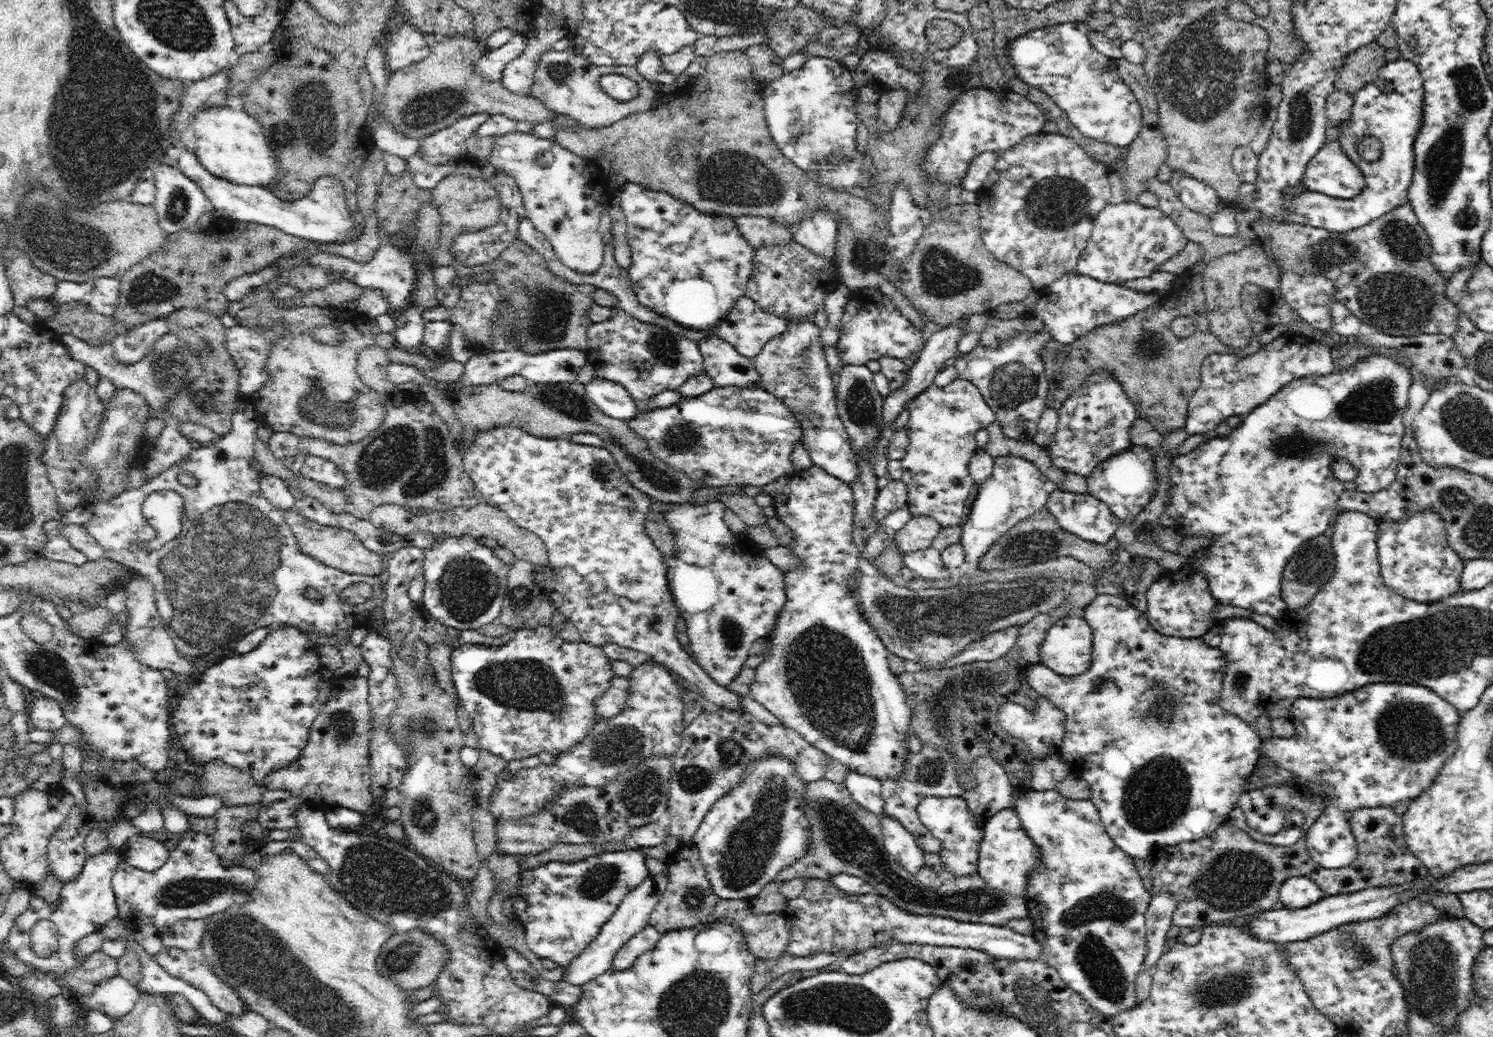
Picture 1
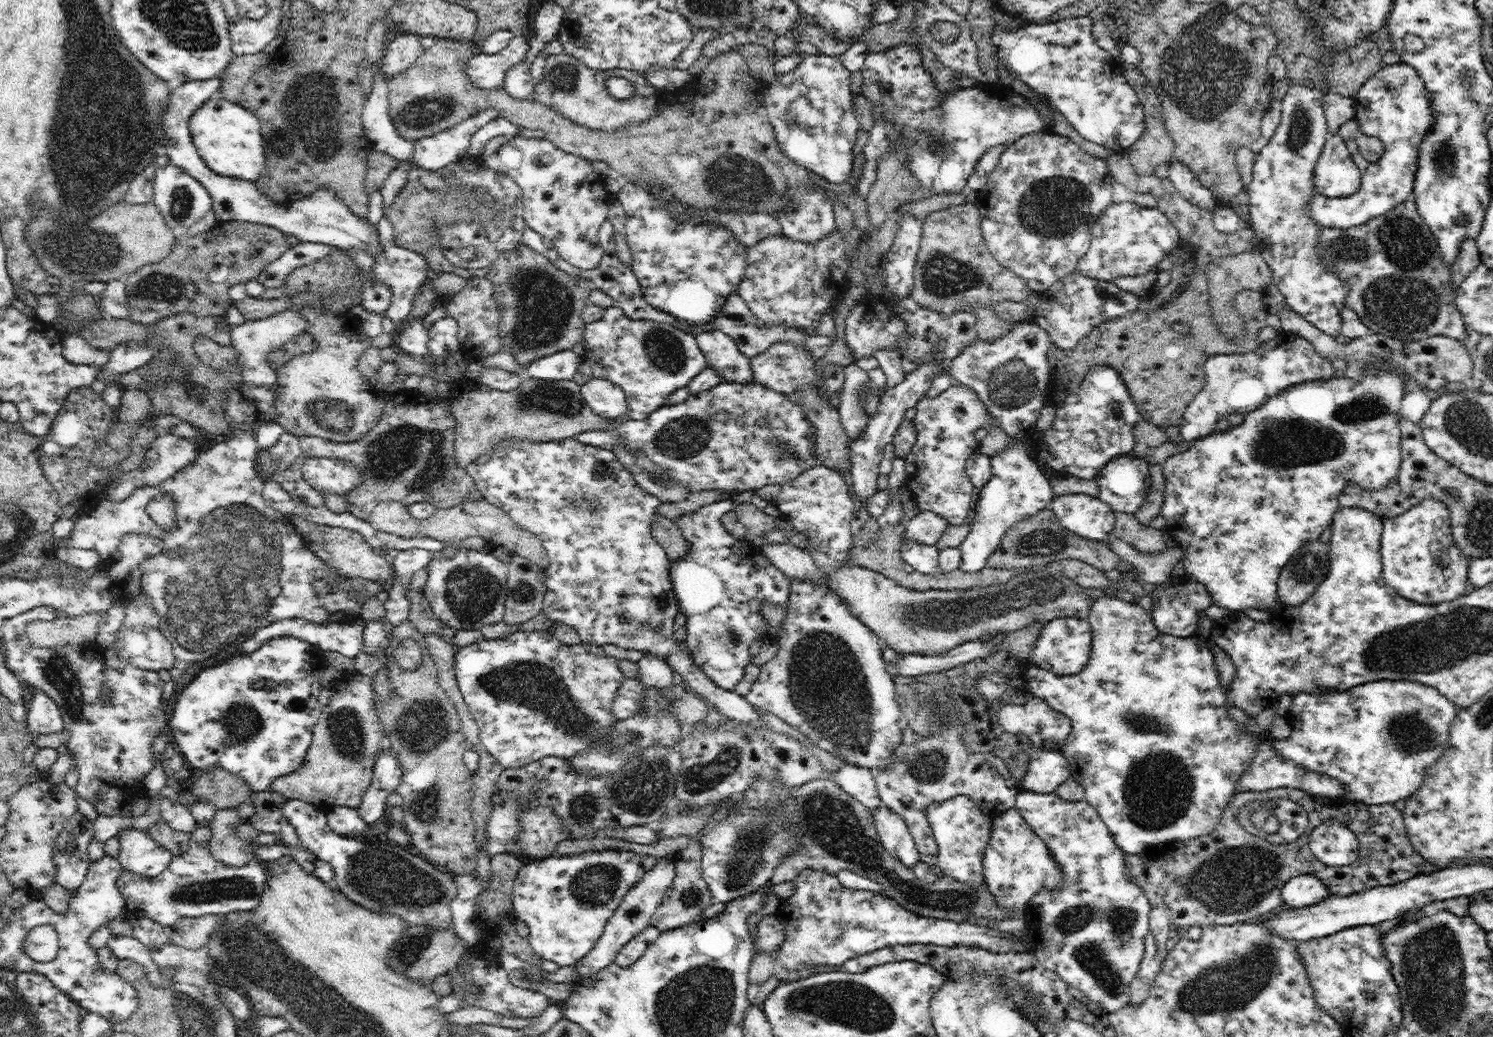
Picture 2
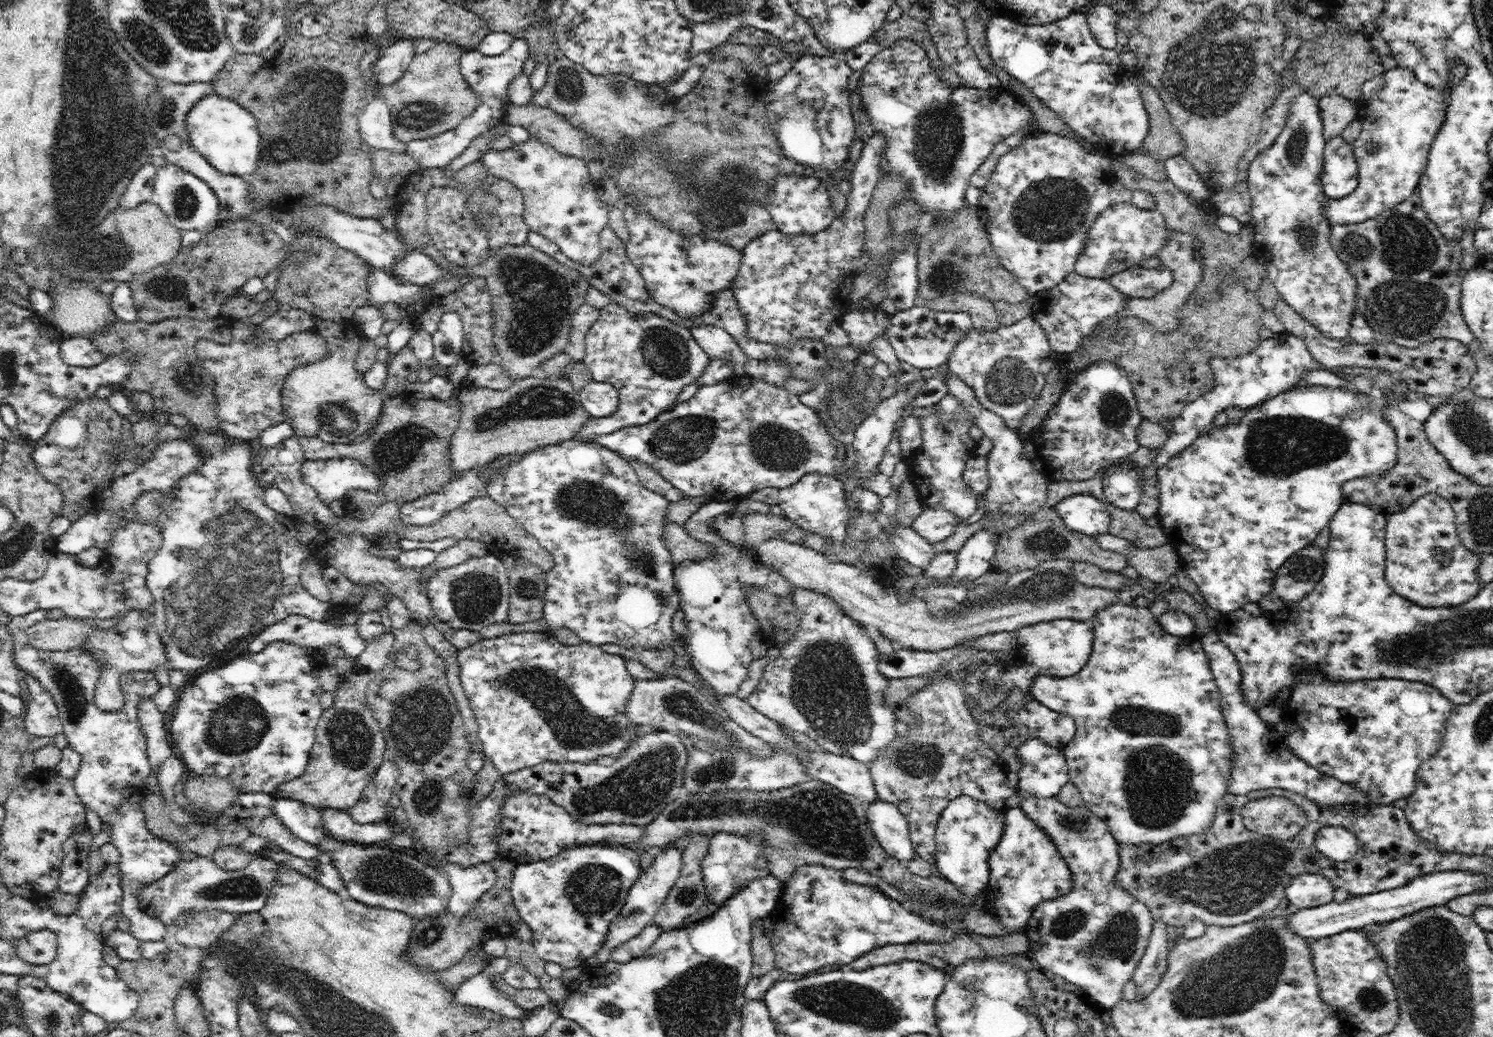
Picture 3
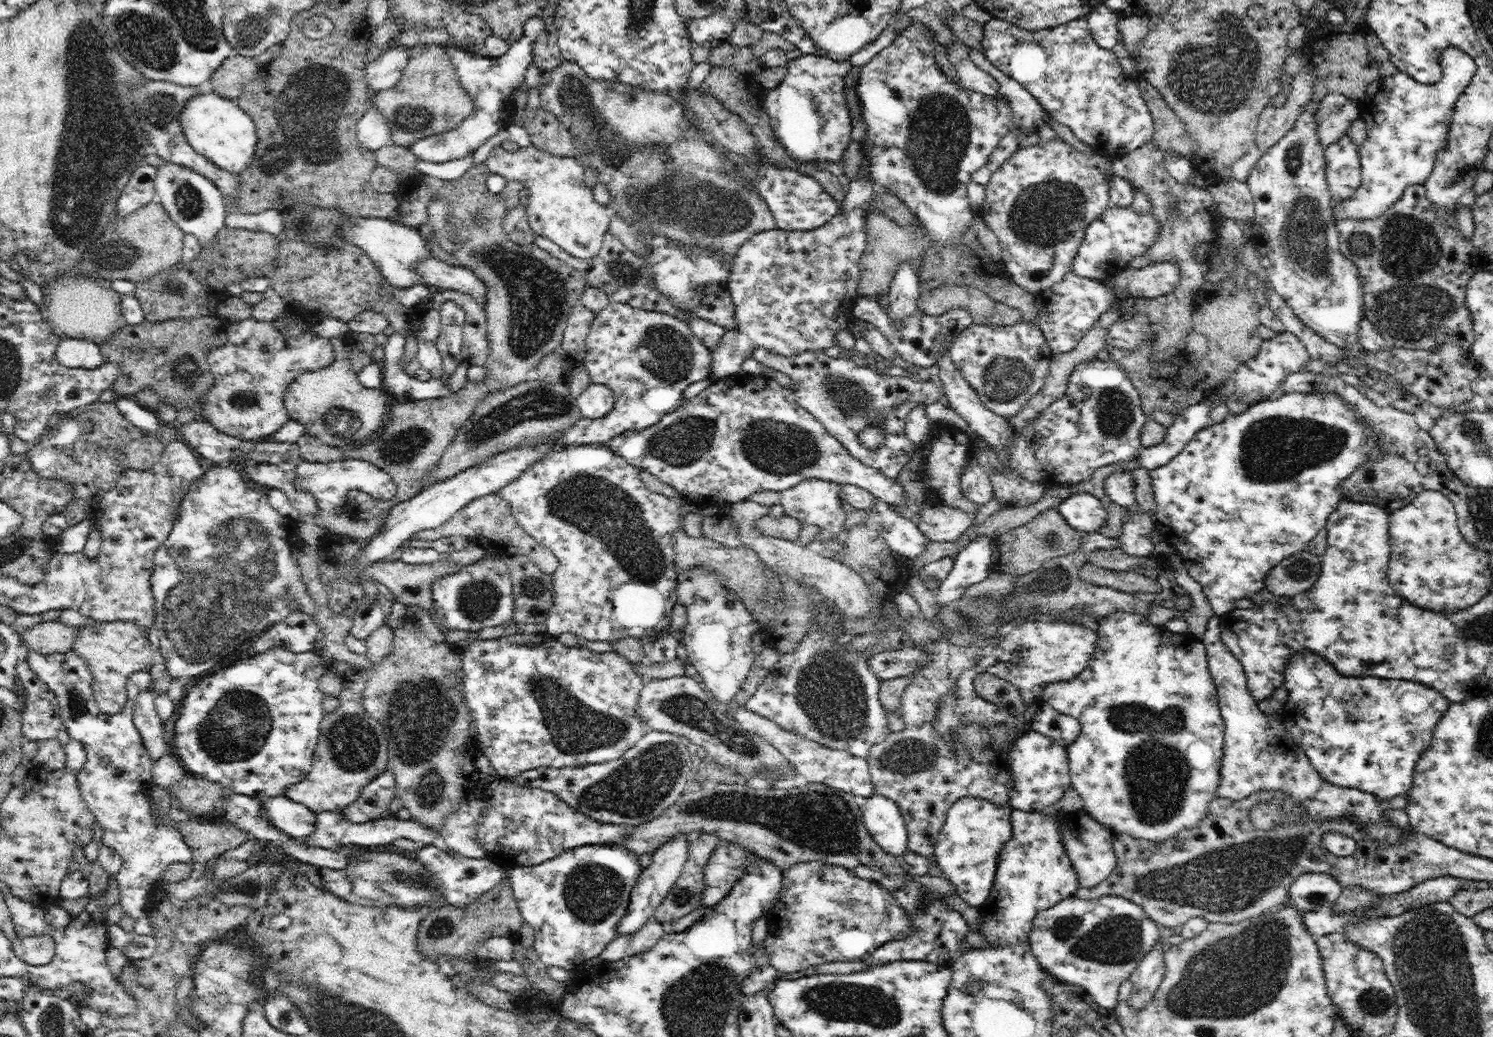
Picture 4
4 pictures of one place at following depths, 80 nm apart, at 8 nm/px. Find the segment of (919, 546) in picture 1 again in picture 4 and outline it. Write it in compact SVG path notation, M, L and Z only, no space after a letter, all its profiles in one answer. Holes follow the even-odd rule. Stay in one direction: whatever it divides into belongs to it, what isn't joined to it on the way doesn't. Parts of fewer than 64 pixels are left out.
M926 501L918 528L929 541L956 542L974 524L976 513Z

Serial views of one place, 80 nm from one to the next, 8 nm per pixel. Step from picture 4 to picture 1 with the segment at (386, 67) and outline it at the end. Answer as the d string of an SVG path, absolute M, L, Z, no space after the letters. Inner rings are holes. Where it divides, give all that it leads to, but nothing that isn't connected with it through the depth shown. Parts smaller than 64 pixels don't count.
M407 19L395 33L385 35L385 61L391 71L404 69L430 54L431 46L424 41L424 32L410 24Z

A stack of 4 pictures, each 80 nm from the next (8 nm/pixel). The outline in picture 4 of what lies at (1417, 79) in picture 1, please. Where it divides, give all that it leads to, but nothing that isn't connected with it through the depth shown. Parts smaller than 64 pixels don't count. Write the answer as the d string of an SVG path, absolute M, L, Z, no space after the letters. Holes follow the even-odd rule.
M1448 47L1440 58L1442 78L1434 85L1420 85L1414 78L1398 71L1397 74L1380 77L1356 102L1359 120L1366 123L1368 137L1359 146L1362 180L1358 190L1348 198L1336 202L1333 208L1339 208L1340 220L1372 220L1380 217L1402 196L1405 188L1411 184L1422 184L1434 171L1438 152L1443 148L1451 128L1452 116L1458 98L1470 85L1476 72L1476 63L1462 49Z

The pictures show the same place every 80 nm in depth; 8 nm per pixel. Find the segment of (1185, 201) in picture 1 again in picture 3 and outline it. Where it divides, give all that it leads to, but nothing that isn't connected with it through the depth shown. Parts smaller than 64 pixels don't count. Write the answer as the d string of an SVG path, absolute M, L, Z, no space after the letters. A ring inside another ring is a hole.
M1182 155L1168 158L1165 161L1165 170L1167 178L1175 184L1176 188L1187 193L1191 200L1201 200L1201 202L1205 199L1210 200L1212 192L1192 164L1189 164Z

